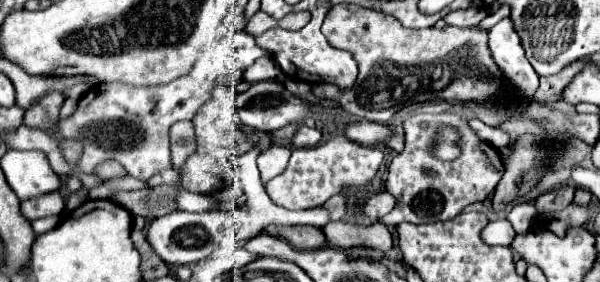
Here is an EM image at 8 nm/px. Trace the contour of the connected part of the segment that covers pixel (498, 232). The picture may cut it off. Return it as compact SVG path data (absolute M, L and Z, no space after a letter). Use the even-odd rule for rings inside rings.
M494 220L482 232L482 240L486 244L498 244L498 246L510 246L514 236L516 232L508 220Z

